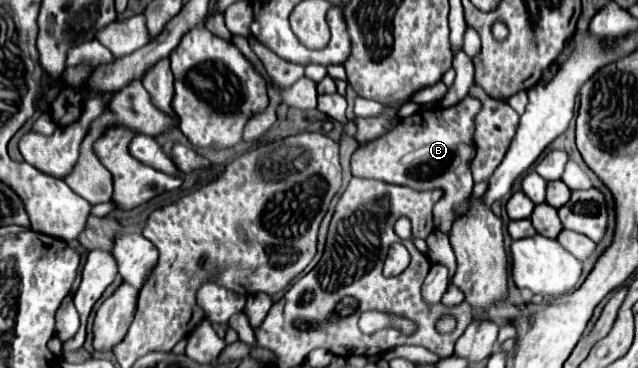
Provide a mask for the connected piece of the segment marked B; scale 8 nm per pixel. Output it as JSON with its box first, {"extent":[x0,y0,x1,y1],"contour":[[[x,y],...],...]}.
{"extent":[351,98,483,228],"contour":[[[463,98],[451,108],[425,108],[413,116],[401,118],[401,126],[397,126],[397,144],[383,144],[383,150],[357,150],[351,158],[351,172],[353,176],[365,176],[365,178],[377,178],[389,184],[403,184],[411,186],[415,190],[433,190],[441,188],[445,194],[441,202],[433,208],[433,216],[449,216],[449,228],[453,222],[463,216],[469,210],[469,196],[473,192],[473,178],[471,178],[471,160],[475,158],[475,116],[481,112],[483,104],[477,98]]]}

